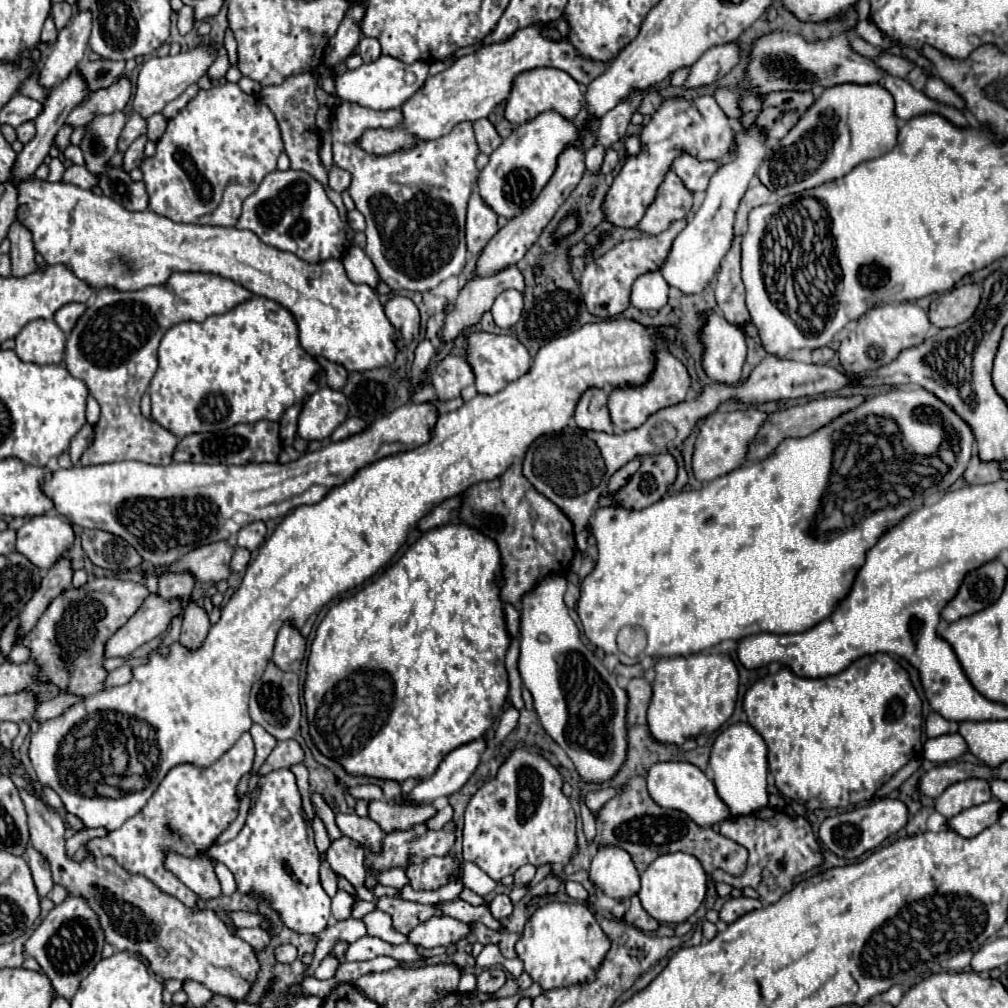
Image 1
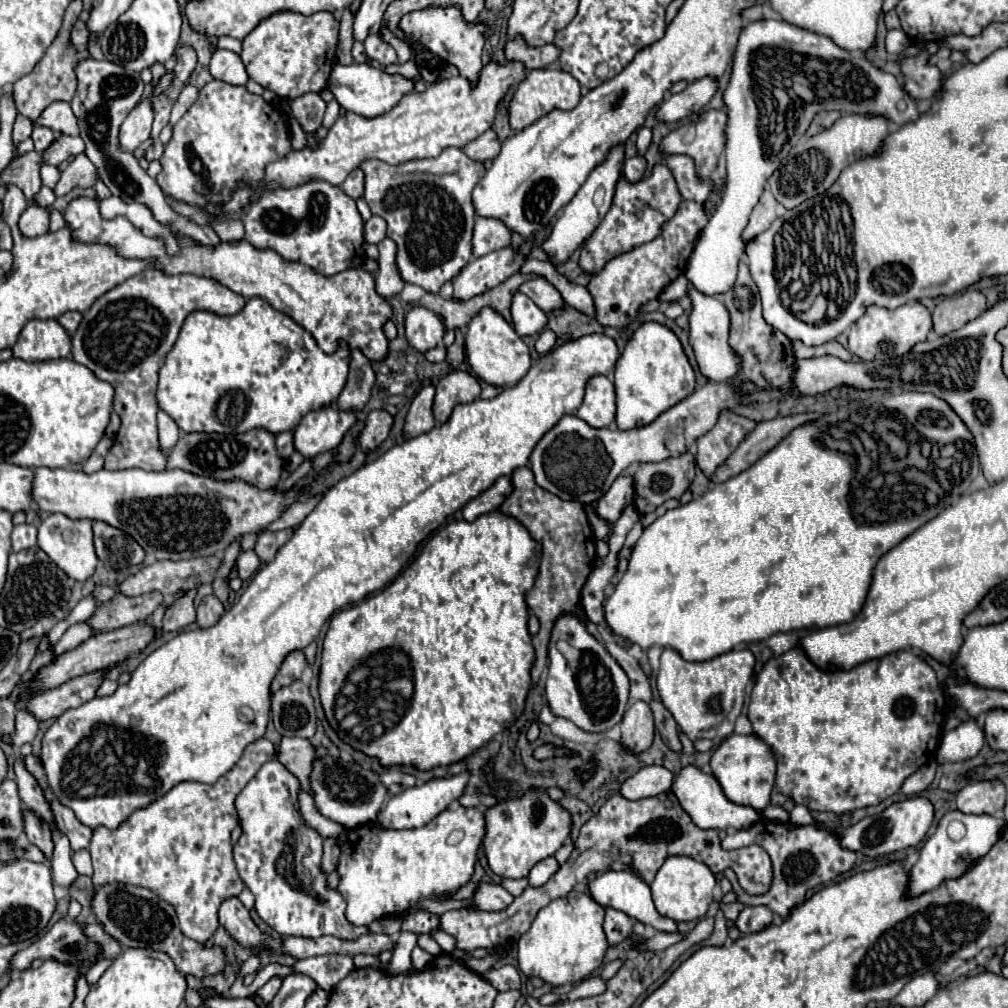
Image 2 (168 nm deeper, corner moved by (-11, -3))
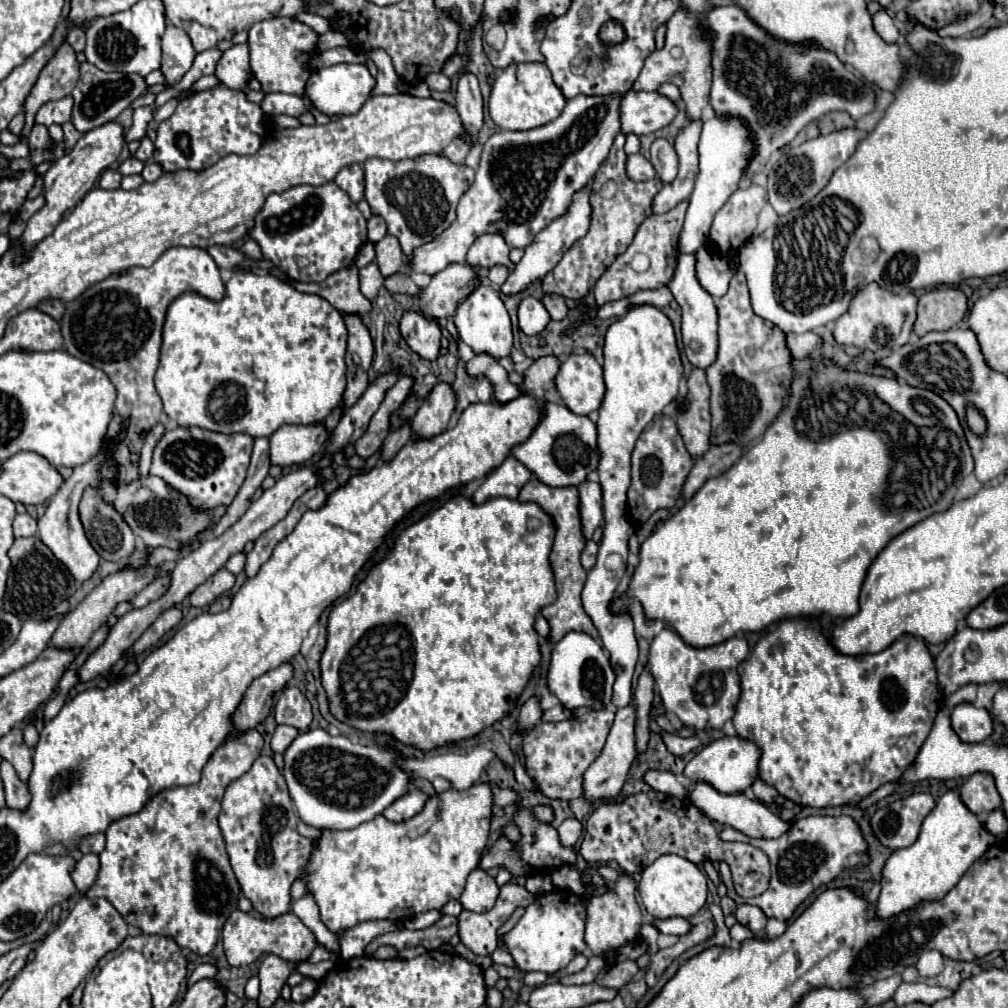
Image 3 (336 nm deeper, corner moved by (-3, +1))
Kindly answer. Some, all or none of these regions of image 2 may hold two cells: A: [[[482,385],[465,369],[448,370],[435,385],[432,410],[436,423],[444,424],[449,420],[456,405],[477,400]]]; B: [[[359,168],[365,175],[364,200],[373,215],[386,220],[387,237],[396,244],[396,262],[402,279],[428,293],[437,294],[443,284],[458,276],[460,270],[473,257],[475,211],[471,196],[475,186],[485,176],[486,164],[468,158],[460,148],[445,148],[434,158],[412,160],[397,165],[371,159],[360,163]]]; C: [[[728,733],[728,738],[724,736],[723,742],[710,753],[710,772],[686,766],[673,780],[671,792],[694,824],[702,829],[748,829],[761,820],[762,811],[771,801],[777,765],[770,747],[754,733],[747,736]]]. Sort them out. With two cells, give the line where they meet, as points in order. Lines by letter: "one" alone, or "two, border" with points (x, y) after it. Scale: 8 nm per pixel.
A: one
B: one
C: two, border (710, 771), (723, 793), (729, 799), (735, 803), (751, 806), (760, 813)

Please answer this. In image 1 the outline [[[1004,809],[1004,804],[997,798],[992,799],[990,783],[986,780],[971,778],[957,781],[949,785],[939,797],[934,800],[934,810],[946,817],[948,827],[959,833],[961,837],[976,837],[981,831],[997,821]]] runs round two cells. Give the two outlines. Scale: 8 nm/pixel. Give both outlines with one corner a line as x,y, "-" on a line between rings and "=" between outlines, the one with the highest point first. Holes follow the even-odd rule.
978,778
965,779
965,781
957,781
957,783
949,785
948,789
936,797
934,810
939,811
948,820
965,809
986,803
991,799
990,783
=
997,798
974,805
970,809
961,811
959,815
948,819
948,827
959,833
961,837
976,837
981,831
997,821
1004,809
1004,804

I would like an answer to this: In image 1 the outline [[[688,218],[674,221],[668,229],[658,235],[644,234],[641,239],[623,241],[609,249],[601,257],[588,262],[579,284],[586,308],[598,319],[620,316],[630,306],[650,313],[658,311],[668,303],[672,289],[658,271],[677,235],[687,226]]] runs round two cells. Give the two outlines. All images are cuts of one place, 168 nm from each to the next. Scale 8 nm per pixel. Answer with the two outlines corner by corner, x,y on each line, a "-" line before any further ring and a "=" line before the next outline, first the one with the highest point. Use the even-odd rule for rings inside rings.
688,218
674,221
668,229
658,235
644,234
641,239
620,242
601,257
589,261
578,281
588,311
598,319
620,316
624,309
630,307
633,282
643,273
657,271
663,266
674,239
685,229
687,223
=
649,271
637,277
630,294
630,306
650,313
658,311
668,303
672,289
662,277
660,271

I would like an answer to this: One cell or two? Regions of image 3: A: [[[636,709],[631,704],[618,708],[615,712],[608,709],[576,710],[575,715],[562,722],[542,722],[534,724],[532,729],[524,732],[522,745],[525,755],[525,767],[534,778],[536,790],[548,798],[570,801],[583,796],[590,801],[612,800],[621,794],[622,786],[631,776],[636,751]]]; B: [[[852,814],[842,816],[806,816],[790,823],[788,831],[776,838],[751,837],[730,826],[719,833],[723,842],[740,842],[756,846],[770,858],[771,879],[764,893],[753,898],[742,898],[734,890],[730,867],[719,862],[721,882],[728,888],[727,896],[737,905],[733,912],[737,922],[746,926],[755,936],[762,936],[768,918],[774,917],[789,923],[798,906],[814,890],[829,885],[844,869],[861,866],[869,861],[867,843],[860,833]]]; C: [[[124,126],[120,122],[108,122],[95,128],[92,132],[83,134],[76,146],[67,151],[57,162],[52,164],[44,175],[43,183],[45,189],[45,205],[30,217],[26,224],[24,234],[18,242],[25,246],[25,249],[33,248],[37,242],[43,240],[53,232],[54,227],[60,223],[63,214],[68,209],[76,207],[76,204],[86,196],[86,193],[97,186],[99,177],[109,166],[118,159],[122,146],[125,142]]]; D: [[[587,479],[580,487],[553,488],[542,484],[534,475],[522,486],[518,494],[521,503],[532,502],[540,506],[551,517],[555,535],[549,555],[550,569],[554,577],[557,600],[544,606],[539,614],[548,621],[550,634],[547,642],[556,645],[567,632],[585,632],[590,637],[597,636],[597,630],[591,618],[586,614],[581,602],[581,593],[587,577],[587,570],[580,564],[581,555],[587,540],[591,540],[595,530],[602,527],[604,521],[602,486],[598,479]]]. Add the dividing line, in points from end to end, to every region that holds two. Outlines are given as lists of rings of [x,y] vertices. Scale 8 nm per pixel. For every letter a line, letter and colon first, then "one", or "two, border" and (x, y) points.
A: two, border (615, 714), (601, 752), (583, 774), (583, 795)
B: two, border (737, 905), (741, 903), (757, 905), (767, 918)
C: one
D: two, border (578, 487), (580, 525), (583, 538), (586, 541)

